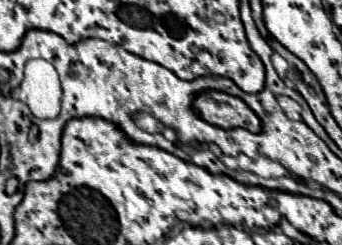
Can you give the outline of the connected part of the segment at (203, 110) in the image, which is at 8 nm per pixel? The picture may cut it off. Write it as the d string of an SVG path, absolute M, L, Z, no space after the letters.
M206 90L196 98L196 112L214 126L220 128L246 128L254 134L262 132L262 120L256 116L256 112L240 98Z

